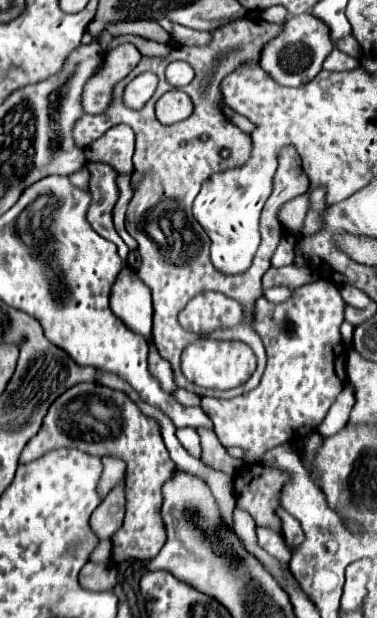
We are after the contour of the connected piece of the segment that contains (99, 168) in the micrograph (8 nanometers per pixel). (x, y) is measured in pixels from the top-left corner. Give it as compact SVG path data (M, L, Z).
M87 163L89 171L91 171L91 181L89 181L89 191L93 195L89 213L87 213L87 221L91 223L91 227L101 233L103 239L113 241L119 249L119 257L121 261L129 259L129 247L121 241L121 237L117 235L117 231L113 229L113 221L111 221L111 213L113 207L119 199L119 187L117 187L117 169L107 165L107 163Z

